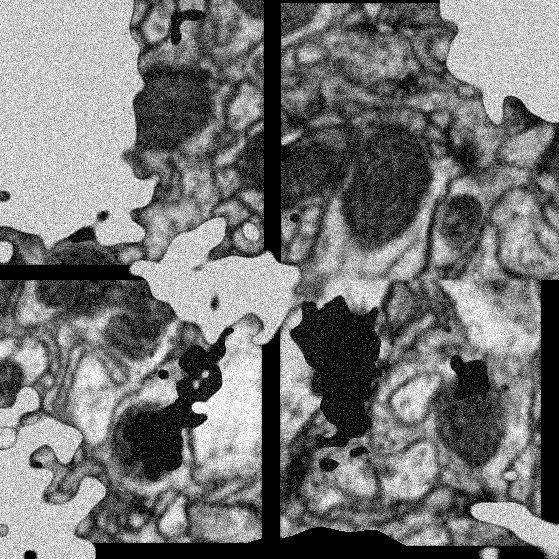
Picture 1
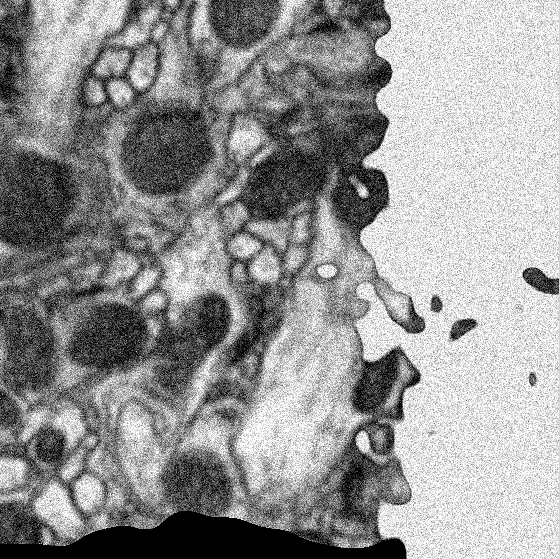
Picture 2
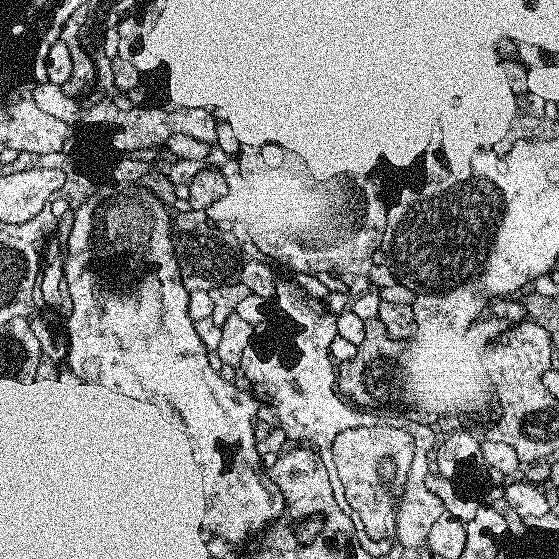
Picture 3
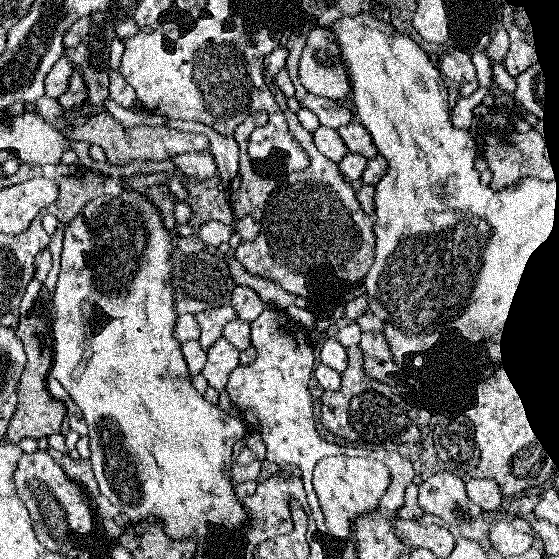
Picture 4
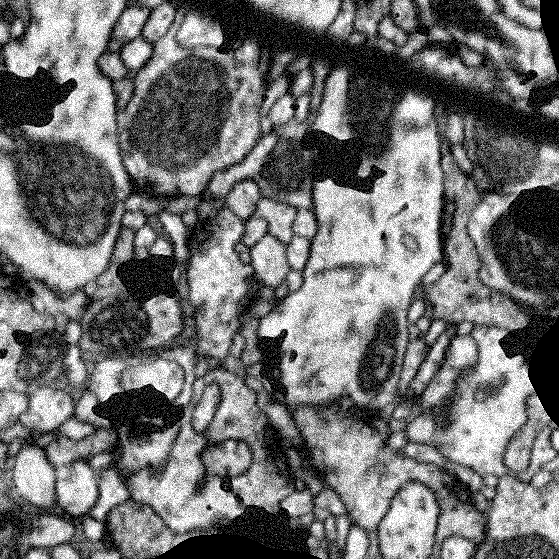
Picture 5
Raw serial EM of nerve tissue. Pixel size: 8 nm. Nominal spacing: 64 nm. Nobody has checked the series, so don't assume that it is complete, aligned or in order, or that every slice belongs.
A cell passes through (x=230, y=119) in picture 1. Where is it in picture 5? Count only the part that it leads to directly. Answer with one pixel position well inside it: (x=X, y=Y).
(x=283, y=110)

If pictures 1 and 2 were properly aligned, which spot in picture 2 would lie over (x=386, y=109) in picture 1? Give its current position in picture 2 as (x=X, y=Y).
(x=362, y=105)

